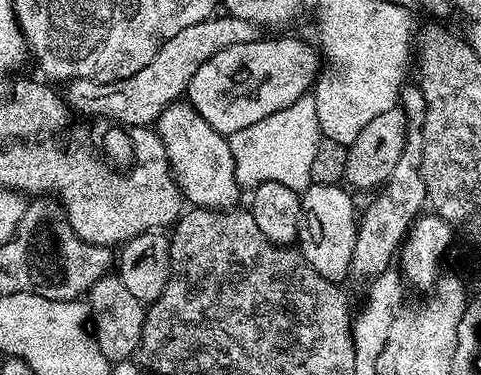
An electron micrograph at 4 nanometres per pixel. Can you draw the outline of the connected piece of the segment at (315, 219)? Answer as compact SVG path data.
M310 184L301 194L302 198L302 229L298 233L300 252L302 258L307 261L317 273L324 275L324 279L335 283L345 282L345 277L351 276L350 264L352 263L352 251L356 251L356 235L358 234L358 223L360 220L359 210L354 210L354 201L351 190L336 185Z

